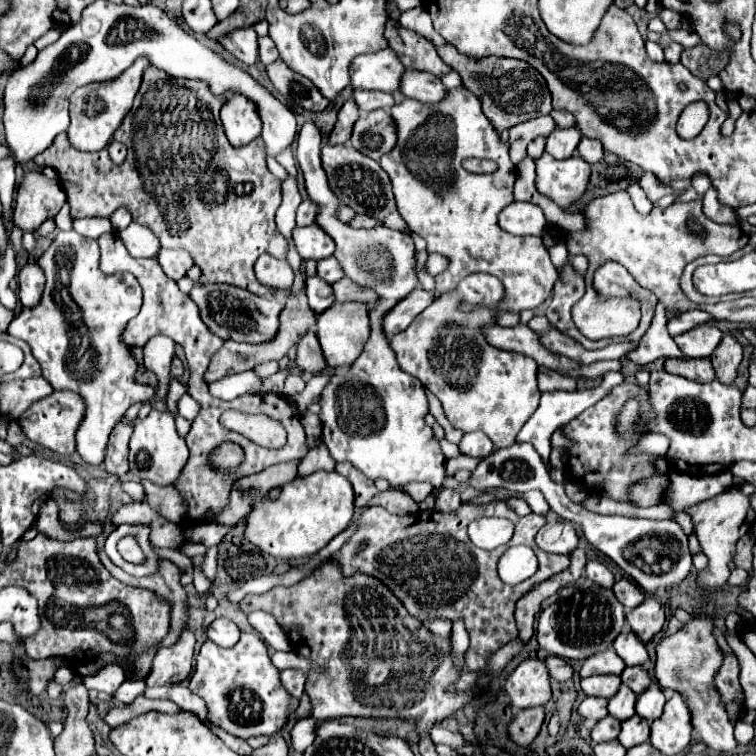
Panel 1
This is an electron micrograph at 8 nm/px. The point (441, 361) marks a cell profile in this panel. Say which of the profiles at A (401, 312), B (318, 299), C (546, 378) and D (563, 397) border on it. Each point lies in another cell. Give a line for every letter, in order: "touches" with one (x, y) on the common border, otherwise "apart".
A: touches (414, 318)
B: apart
C: touches (537, 380)
D: touches (529, 416)

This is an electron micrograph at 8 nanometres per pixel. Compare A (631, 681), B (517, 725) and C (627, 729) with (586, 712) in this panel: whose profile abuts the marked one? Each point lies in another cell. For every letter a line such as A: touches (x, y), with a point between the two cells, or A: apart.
A: apart
B: apart
C: apart

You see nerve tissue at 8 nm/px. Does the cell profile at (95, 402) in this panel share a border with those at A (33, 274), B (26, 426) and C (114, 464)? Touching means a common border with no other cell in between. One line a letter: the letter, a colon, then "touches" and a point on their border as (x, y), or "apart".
A: touches (43, 286)
B: touches (81, 414)
C: touches (108, 439)

